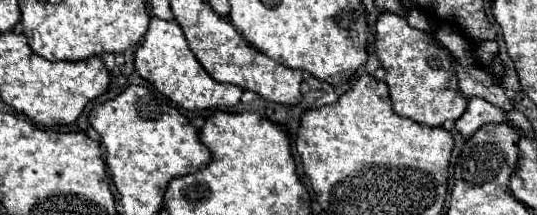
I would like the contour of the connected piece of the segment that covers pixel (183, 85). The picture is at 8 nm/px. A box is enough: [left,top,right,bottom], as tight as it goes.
[135,17,243,111]

